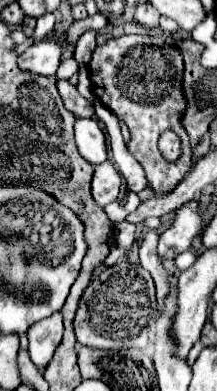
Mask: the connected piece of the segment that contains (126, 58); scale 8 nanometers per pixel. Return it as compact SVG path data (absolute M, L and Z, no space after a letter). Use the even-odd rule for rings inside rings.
M121 36L95 48L89 74L93 82L93 94L127 124L131 132L131 142L127 148L145 168L153 192L171 192L191 168L189 136L181 126L181 112L185 108L185 98L181 92L181 52L173 44L155 36ZM163 130L173 130L181 138L181 158L175 162L167 162L157 148L157 140Z

